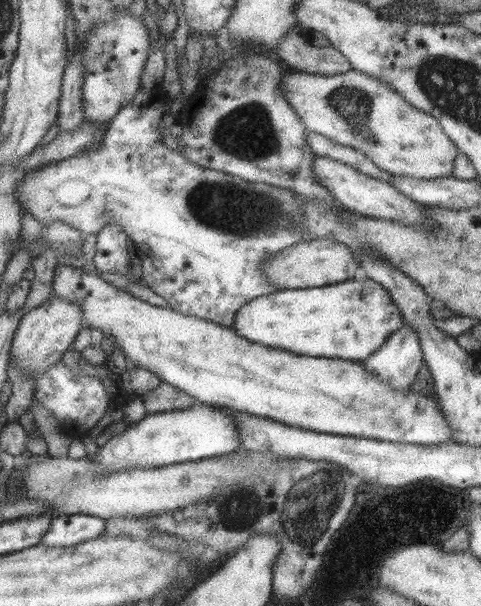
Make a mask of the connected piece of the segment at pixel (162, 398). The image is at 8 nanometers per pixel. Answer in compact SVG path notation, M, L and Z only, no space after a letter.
M164 381L149 392L138 396L146 413L187 409L196 404L195 399Z

